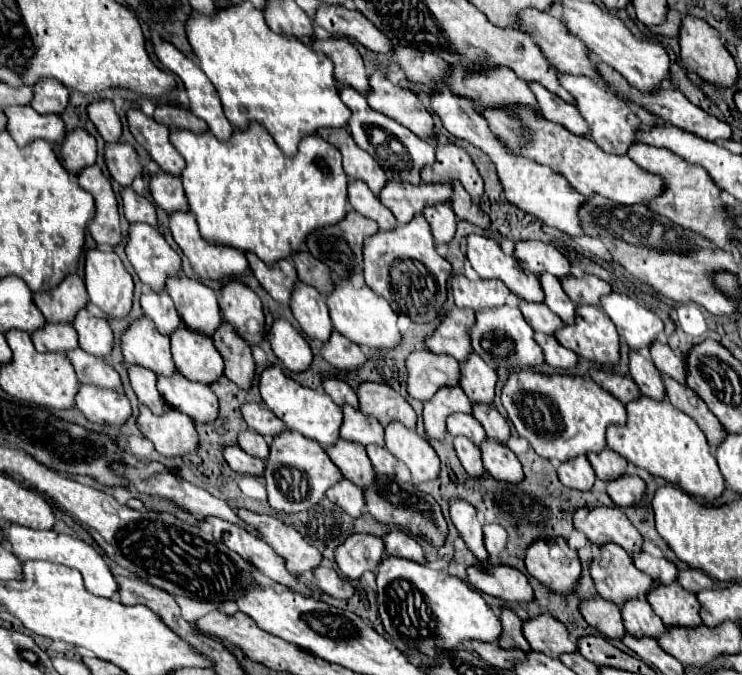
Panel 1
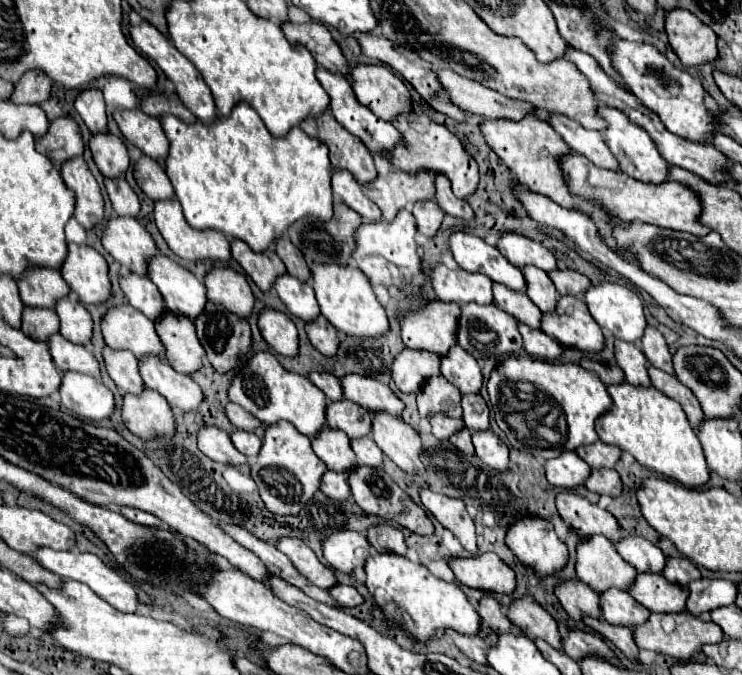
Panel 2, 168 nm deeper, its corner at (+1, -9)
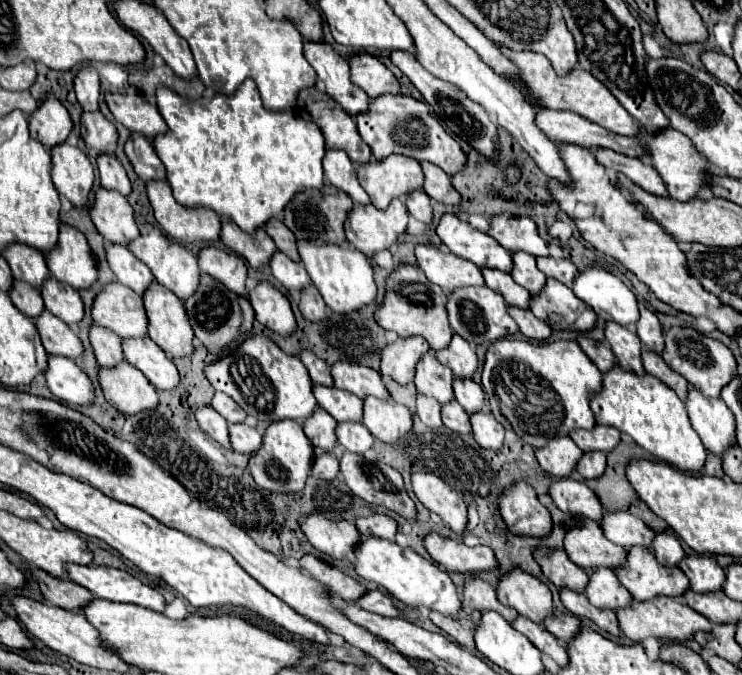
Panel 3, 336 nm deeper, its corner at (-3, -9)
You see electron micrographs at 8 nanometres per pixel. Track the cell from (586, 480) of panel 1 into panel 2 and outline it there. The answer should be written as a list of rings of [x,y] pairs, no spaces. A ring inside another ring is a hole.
[[[566,452],[558,458],[552,458],[550,462],[544,462],[544,470],[552,486],[566,490],[574,490],[590,476],[590,466],[586,466],[586,462],[582,462],[576,452]]]

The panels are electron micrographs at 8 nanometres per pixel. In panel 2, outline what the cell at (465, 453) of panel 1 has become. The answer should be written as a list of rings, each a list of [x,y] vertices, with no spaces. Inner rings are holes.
[[[464,426],[458,434],[452,434],[452,438],[450,438],[450,442],[458,448],[458,450],[462,450],[464,454],[474,454],[474,446],[472,446],[472,440],[470,440],[470,430]]]

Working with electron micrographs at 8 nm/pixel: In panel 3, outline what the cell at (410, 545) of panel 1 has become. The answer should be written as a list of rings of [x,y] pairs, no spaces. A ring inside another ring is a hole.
[[[374,514],[374,516],[368,516],[368,518],[358,518],[356,528],[360,530],[360,534],[364,538],[382,538],[382,540],[388,540],[388,542],[396,542],[398,524],[390,516]]]

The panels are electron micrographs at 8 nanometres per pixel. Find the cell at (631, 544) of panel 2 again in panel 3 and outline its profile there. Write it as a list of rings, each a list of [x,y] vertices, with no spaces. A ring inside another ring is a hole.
[[[614,512],[614,514],[604,514],[600,522],[604,536],[622,546],[622,548],[632,548],[632,546],[644,546],[654,552],[654,532],[636,516],[626,514],[626,512]]]

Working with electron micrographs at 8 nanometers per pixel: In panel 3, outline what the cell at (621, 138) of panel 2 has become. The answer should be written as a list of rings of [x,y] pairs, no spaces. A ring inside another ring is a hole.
[[[670,126],[660,132],[654,132],[654,134],[640,128],[640,134],[636,136],[636,140],[640,142],[642,150],[646,152],[650,166],[654,166],[654,170],[664,180],[664,186],[666,186],[666,192],[670,198],[686,202],[686,200],[698,196],[700,188],[704,186],[704,170],[706,170],[708,160],[702,158],[702,154],[698,154],[694,150],[694,146],[690,146],[690,140],[686,136],[678,134]]]

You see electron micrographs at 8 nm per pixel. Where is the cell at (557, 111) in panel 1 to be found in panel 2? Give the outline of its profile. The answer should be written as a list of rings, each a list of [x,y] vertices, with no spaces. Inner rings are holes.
[[[552,114],[550,126],[568,142],[568,146],[574,152],[586,156],[600,168],[618,170],[618,162],[614,162],[614,154],[610,154],[610,148],[606,146],[600,132],[586,130],[578,122],[566,118],[564,114]]]

